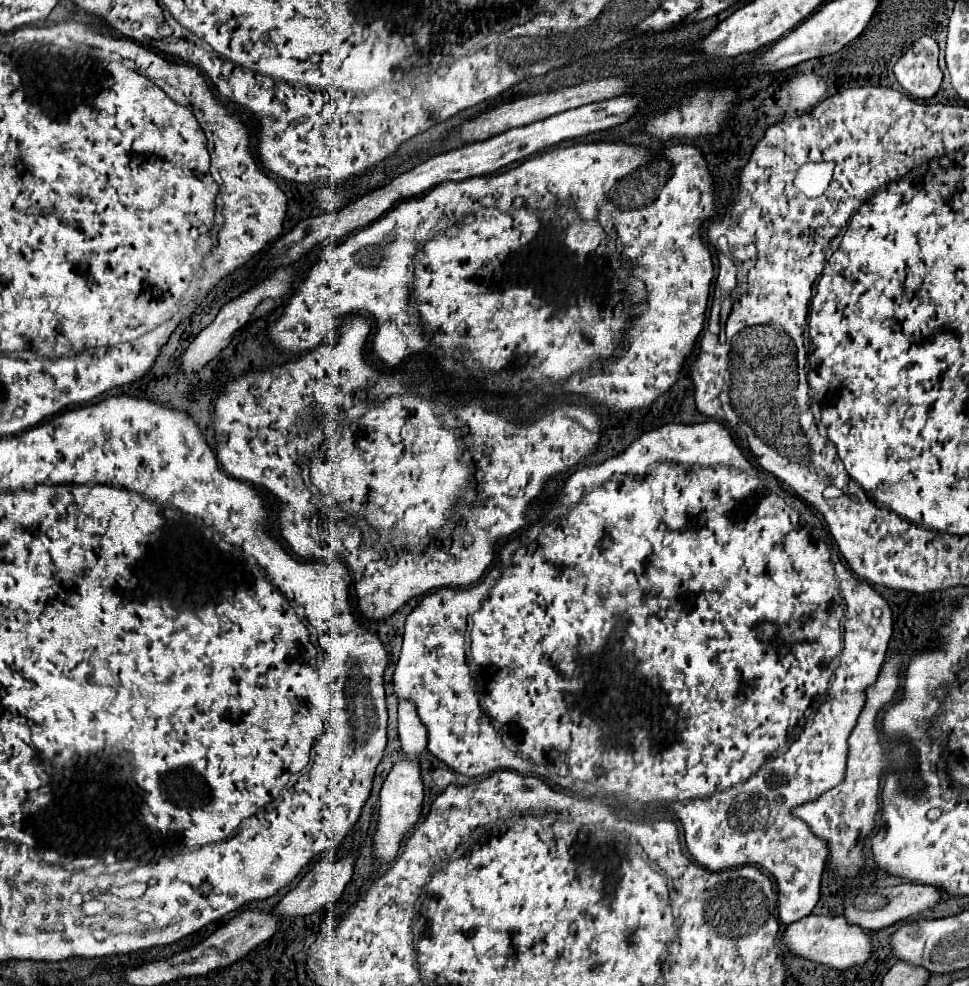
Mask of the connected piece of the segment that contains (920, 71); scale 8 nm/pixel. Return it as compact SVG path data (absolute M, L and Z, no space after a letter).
M921 36L897 60L893 72L897 82L915 98L931 98L941 86L943 72L937 64L939 46L931 36Z

